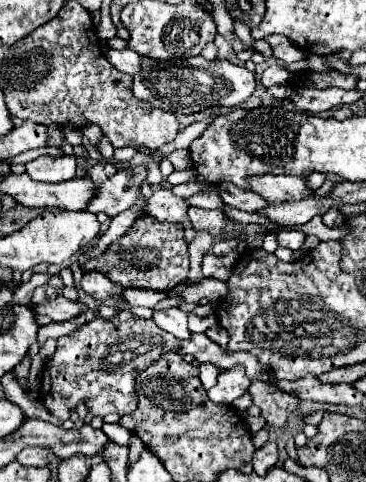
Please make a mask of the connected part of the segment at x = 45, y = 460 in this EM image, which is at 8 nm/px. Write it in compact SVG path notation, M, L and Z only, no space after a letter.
M24 448L16 460L22 466L54 466L60 462L50 448Z

